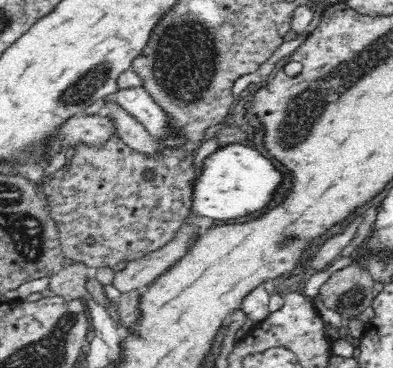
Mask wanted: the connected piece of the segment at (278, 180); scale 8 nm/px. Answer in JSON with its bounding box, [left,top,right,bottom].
[191,144,284,224]

